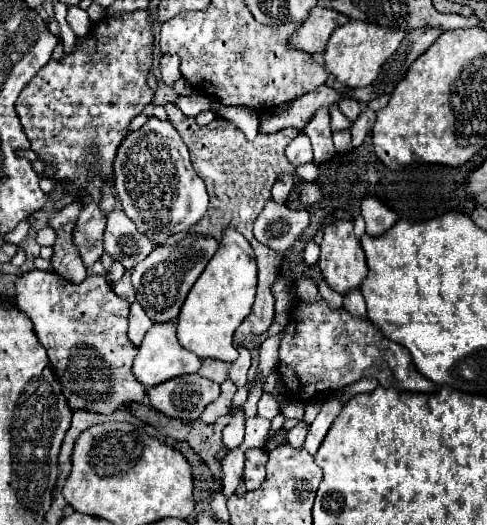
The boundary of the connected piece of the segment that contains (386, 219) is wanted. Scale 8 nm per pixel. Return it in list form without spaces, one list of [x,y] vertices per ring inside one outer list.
[[[365,197],[365,201],[361,203],[361,213],[367,223],[367,235],[371,237],[387,233],[397,221],[397,215],[385,205],[381,205],[375,197]]]

